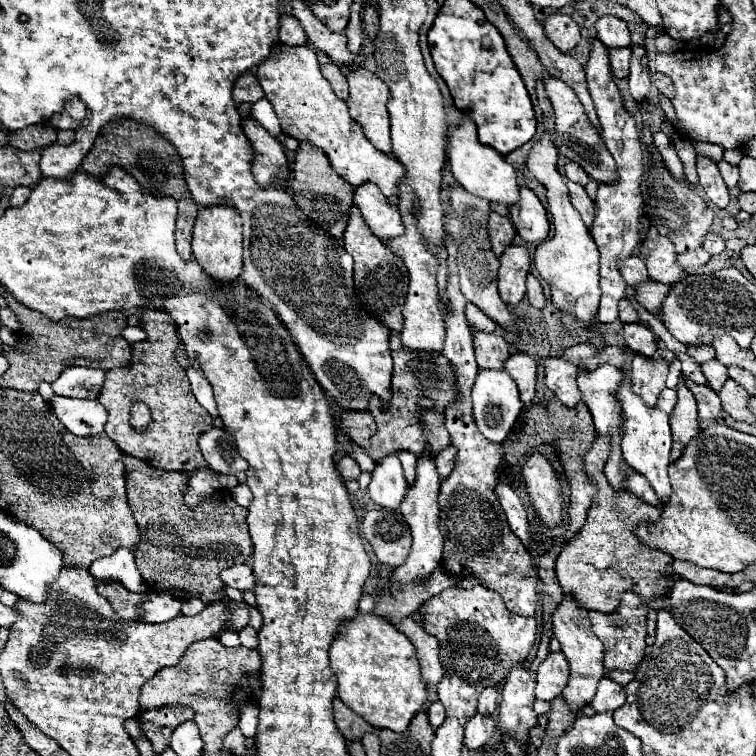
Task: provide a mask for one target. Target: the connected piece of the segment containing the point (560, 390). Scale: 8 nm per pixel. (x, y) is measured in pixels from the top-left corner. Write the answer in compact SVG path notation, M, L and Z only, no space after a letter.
M563 358L545 360L545 384L569 408L581 402L577 374L579 374L579 368Z

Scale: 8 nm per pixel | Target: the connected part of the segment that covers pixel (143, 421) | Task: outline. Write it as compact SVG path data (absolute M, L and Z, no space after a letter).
M139 402L139 404L135 404L135 406L131 408L131 424L133 424L137 430L147 428L149 420L151 420L151 416L149 416L149 408L147 408L145 404Z

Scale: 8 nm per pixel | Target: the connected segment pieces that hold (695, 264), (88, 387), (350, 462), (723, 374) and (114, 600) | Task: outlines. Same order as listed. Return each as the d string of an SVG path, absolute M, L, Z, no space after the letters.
M697 248L697 250L691 250L691 252L685 252L685 254L679 254L677 256L677 264L689 272L689 270L697 270L699 266L703 266L705 262L709 262L709 254L703 250L703 248Z
M67 368L51 386L57 396L69 398L97 398L103 388L105 370L101 368Z
M343 456L339 462L337 462L337 472L343 480L357 480L361 470L357 466L357 462L351 458L351 456Z
M709 360L705 364L701 364L701 372L705 374L709 386L719 392L719 388L725 384L725 380L729 378L727 376L727 368L723 364L719 364L719 360Z
M97 584L97 590L101 596L105 596L113 610L117 612L117 616L121 616L123 620L137 620L139 612L137 612L137 604L139 600L143 600L143 594L131 594L129 590L125 590L121 584Z

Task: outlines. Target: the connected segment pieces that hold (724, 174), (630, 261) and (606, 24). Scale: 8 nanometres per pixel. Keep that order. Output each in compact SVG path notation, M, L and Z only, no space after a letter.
M721 162L719 164L719 172L721 172L721 178L725 180L727 188L735 188L735 184L739 180L739 168L737 166L731 166L727 162Z
M629 256L627 260L619 262L619 270L621 270L623 280L625 280L629 286L633 286L633 288L635 288L637 284L649 280L645 262L643 262L639 256Z
M601 16L595 22L597 28L597 38L607 46L607 48L621 48L621 46L631 46L631 36L627 30L627 24L615 16Z

